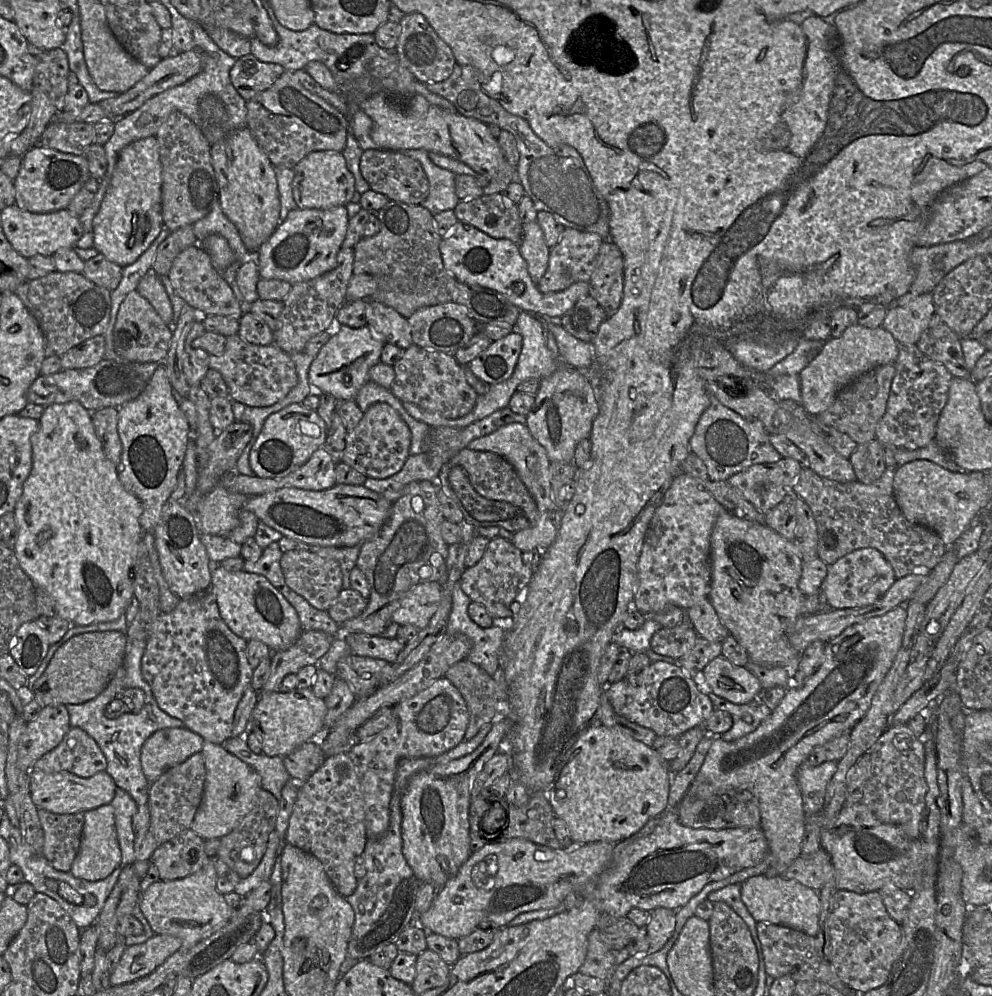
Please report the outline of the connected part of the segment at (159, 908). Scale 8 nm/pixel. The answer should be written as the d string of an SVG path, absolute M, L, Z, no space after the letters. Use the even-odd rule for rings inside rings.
M209 858L202 869L192 875L175 880L159 880L151 884L141 891L138 906L155 934L168 934L178 937L182 942L181 947L189 949L222 928L234 912L234 908L225 901L224 895L218 892L216 880L217 873L214 858Z

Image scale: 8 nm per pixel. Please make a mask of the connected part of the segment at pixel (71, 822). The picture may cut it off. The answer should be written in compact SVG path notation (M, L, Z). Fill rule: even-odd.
M38 809L37 815L44 833L43 855L56 870L69 872L80 848L84 812L55 814Z

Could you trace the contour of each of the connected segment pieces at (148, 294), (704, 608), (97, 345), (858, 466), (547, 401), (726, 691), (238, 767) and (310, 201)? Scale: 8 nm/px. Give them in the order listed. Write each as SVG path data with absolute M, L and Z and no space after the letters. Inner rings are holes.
M150 268L137 286L138 293L155 309L164 323L171 324L173 308L160 276Z
M709 599L688 609L688 616L693 628L701 638L723 643L730 635Z
M94 336L62 355L61 368L62 370L90 368L101 362L104 359L104 354L104 336Z
M876 439L858 444L849 461L857 477L856 481L871 484L877 481L886 469L885 447Z
M546 332L547 346L561 365L550 376L540 380L527 427L533 437L545 448L550 461L573 462L577 444L589 439L595 418L599 414L599 397L590 380L579 370L566 364L560 357L555 336Z
M722 656L704 668L701 679L705 680L712 694L733 704L753 701L762 689L758 678L746 667L736 666Z
M204 741L201 753L206 769L205 788L190 830L204 840L220 839L230 833L252 810L262 788L261 777L222 745Z
M313 151L293 168L292 194L298 209L329 209L346 206L355 192L355 179L339 151Z

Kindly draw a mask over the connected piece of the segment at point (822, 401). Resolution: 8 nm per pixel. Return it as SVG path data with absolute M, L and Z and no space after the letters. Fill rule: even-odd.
M859 324L851 325L839 337L824 341L819 353L800 372L802 405L805 411L811 416L824 412L842 388L875 367L894 364L898 354L898 342L882 326L867 328Z

